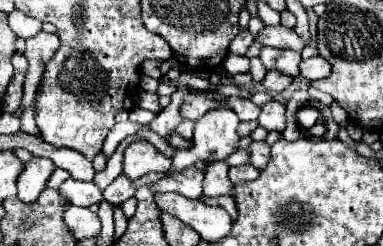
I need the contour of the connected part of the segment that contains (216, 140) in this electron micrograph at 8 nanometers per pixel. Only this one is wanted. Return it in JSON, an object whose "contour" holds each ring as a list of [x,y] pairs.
{"contour":[[[215,107],[211,109],[207,115],[203,115],[203,119],[197,119],[195,121],[195,137],[193,137],[193,147],[188,150],[177,149],[173,156],[173,171],[169,173],[161,173],[161,175],[143,175],[141,179],[133,181],[135,187],[143,187],[143,185],[149,185],[153,183],[155,179],[163,179],[167,175],[173,175],[175,171],[179,169],[185,169],[197,161],[223,161],[227,155],[231,155],[235,149],[237,149],[237,143],[239,143],[239,135],[237,135],[237,125],[239,125],[239,119],[237,115],[229,109],[229,107]]]}

